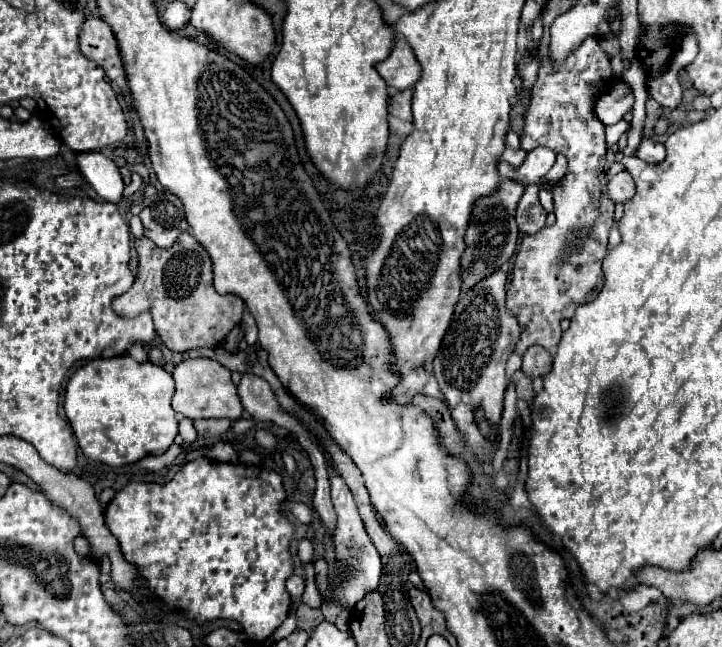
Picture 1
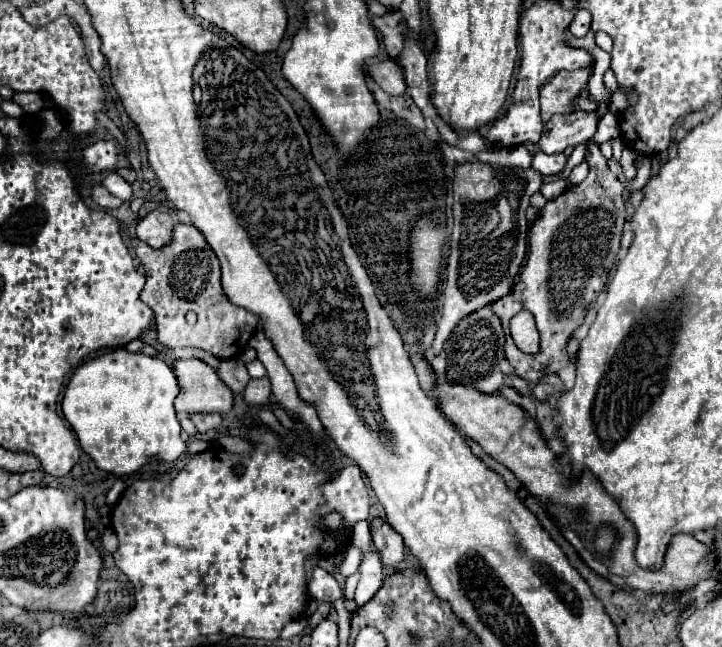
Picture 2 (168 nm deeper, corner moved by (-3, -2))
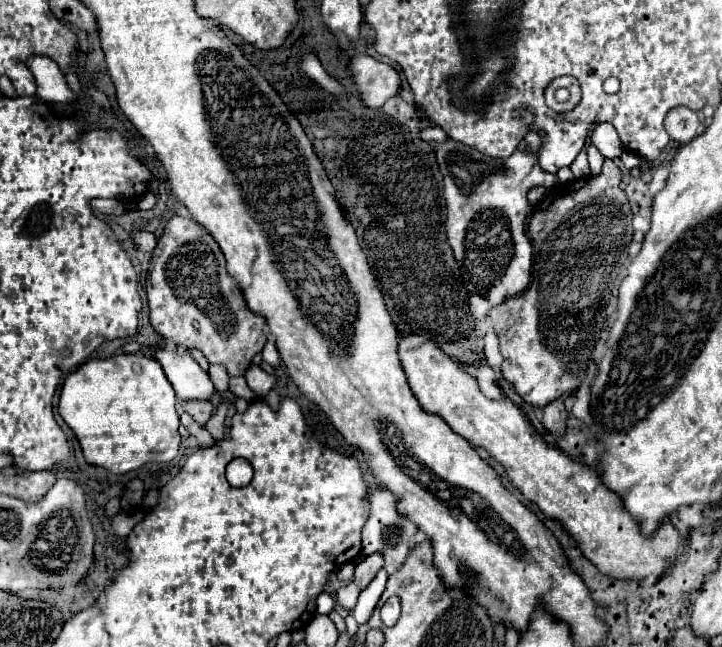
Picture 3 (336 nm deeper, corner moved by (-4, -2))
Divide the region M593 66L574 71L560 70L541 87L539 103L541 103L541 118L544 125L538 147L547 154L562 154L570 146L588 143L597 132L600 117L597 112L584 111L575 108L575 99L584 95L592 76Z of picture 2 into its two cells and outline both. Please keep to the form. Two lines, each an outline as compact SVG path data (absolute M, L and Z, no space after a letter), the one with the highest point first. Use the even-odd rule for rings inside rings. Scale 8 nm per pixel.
M593 66L574 71L560 70L541 87L539 103L541 118L546 126L554 115L570 115L575 109L575 99L584 95L592 76Z
M578 108L570 115L554 115L544 126L538 147L547 154L562 154L567 147L588 143L597 132L600 119L597 112Z

